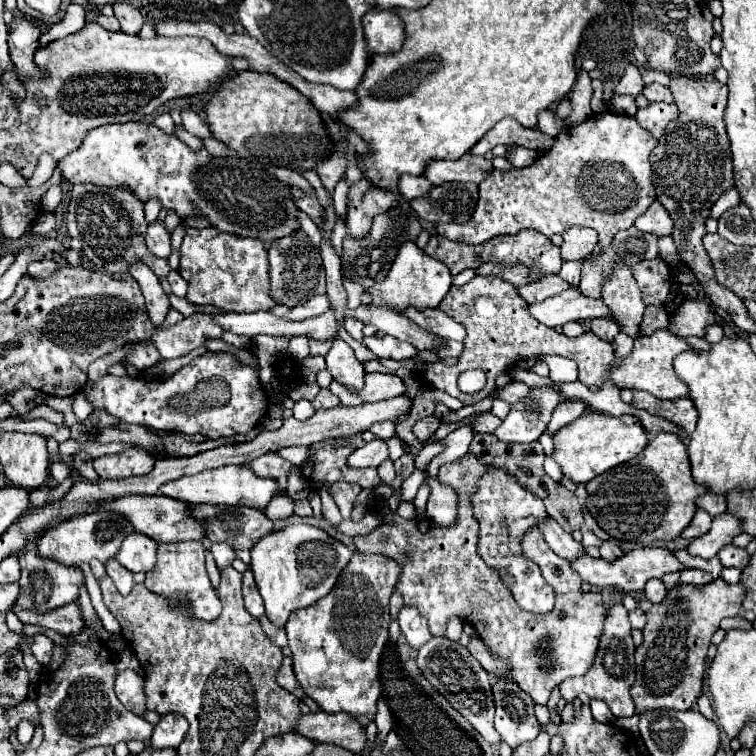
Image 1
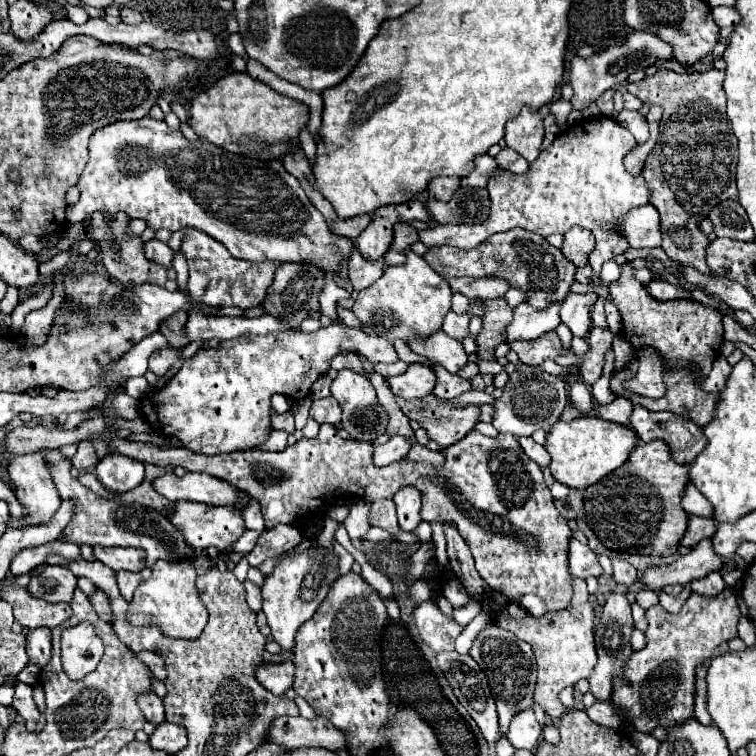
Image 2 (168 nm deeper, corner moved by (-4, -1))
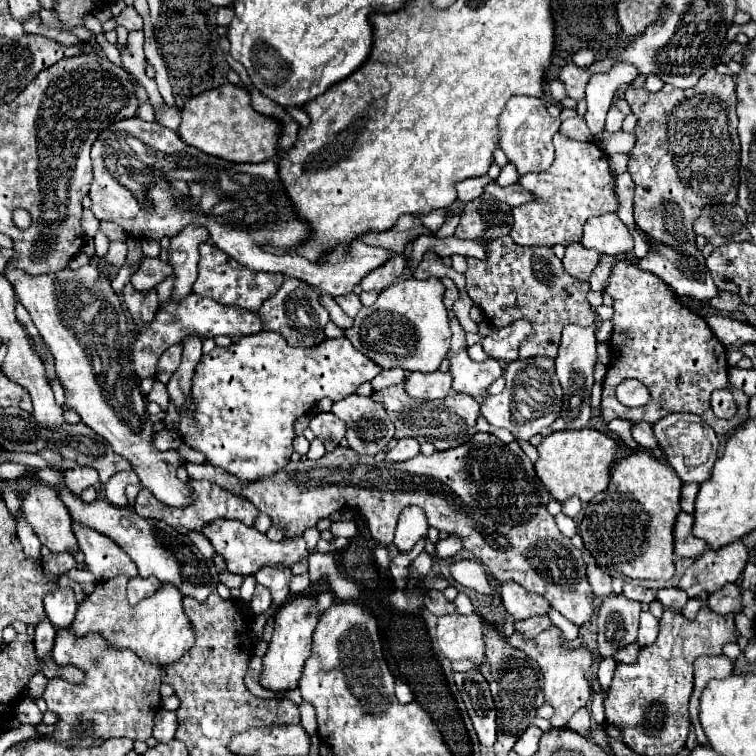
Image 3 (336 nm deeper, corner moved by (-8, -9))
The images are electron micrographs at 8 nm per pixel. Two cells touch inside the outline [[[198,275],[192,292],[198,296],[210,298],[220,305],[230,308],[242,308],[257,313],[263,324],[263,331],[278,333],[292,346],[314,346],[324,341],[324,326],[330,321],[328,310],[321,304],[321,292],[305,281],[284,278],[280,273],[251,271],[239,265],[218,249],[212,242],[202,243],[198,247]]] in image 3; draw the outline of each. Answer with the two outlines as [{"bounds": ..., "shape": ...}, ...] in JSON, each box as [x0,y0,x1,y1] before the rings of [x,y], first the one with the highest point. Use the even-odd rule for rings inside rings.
[{"bounds":[192,242,285,313],"shape":[[[212,242],[202,243],[198,247],[198,251],[198,275],[192,287],[192,292],[197,293],[198,296],[217,301],[220,305],[242,308],[251,311],[251,313],[257,313],[260,306],[278,292],[285,279],[285,275],[280,273],[251,271],[244,265],[239,265],[238,261],[218,249]]]},{"bounds":[257,278,330,346],"shape":[[[286,278],[278,292],[267,299],[257,311],[263,324],[263,331],[278,333],[292,346],[314,346],[324,341],[324,326],[330,321],[328,310],[321,304],[321,292],[305,281]]]}]

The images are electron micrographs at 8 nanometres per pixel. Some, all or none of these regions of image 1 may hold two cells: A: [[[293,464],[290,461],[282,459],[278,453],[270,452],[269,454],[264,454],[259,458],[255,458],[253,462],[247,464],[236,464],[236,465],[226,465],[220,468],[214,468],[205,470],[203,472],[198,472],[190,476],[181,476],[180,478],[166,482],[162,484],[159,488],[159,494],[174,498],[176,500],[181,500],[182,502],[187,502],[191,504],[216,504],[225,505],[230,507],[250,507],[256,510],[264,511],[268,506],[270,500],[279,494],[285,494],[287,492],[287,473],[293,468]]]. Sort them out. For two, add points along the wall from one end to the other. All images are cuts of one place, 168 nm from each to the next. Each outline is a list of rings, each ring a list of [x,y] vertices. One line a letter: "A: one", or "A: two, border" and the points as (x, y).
A: two, border (249, 463), (248, 465), (258, 475), (274, 478), (281, 493)

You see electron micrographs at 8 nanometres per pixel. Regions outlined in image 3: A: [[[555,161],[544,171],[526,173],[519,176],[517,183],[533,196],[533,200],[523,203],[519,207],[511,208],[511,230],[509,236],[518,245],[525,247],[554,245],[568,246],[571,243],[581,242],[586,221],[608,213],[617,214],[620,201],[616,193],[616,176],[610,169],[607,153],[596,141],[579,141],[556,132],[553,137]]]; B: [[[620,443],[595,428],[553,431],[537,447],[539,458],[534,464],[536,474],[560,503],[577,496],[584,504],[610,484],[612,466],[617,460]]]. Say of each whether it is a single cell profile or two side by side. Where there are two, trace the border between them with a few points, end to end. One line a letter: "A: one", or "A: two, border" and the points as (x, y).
A: one
B: one

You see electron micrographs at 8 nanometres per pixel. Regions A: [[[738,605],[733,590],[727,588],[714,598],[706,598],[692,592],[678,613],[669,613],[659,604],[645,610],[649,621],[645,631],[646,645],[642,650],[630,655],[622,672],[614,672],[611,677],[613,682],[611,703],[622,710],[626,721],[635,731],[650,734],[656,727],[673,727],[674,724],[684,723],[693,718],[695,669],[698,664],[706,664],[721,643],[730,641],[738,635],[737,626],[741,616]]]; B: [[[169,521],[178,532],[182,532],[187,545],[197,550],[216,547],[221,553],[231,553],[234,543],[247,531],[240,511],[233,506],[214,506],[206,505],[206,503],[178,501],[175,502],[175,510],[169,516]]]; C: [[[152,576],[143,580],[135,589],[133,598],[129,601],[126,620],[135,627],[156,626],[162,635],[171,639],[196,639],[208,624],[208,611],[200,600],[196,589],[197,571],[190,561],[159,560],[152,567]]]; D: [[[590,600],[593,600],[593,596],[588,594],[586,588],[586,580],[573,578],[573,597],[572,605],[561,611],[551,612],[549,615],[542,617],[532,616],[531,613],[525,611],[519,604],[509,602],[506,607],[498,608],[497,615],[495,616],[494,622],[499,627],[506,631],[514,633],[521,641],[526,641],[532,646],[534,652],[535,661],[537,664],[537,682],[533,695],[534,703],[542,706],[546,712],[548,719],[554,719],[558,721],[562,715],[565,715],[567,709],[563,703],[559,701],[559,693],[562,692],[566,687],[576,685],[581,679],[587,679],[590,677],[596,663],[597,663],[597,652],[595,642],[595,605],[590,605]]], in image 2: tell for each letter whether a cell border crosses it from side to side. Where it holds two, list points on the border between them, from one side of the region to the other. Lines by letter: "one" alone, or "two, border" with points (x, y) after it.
A: one
B: one
C: one
D: one

